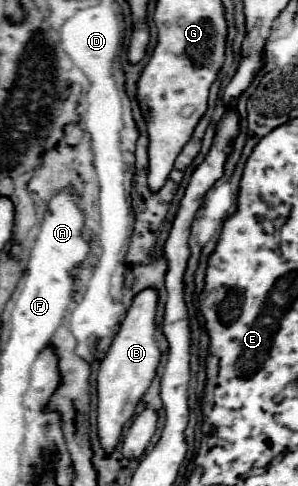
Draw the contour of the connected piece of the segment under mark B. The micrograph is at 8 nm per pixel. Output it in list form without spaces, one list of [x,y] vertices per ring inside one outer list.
[[[149,287],[139,291],[133,297],[133,303],[119,325],[119,333],[115,335],[111,349],[107,351],[105,359],[99,365],[97,375],[97,429],[101,437],[101,445],[111,453],[121,437],[123,425],[135,415],[135,407],[141,401],[141,397],[147,393],[159,359],[161,351],[155,341],[155,313],[157,313],[157,289]]]

